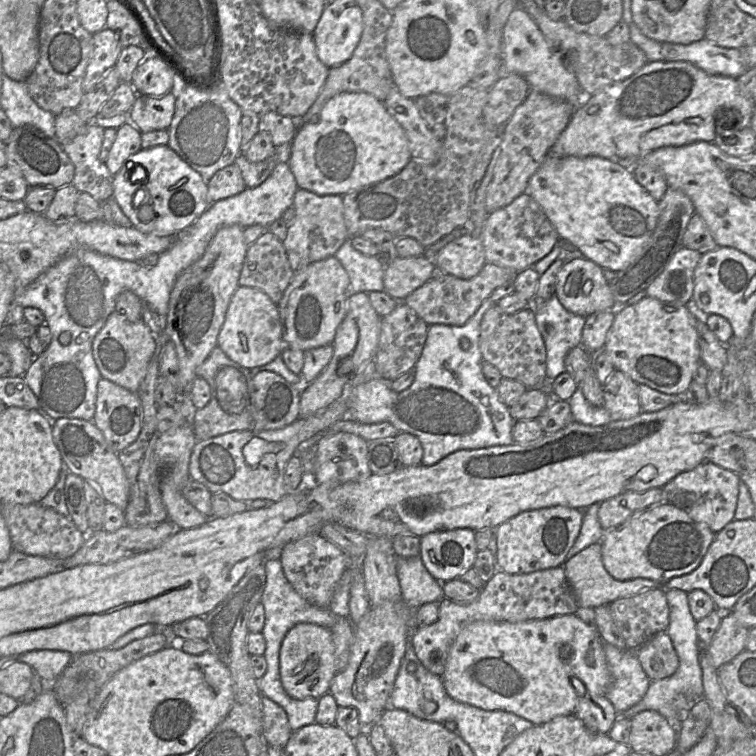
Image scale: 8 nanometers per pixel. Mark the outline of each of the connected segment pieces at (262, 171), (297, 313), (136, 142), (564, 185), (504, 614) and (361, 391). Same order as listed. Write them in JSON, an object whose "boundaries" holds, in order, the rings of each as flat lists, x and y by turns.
{"boundaries":[[[286,147,283,149,277,149,276,153,273,156,260,162,251,162,245,157,243,153,240,153,236,157,234,163,236,164,236,166,239,167,244,182,246,184,246,187,255,188,261,185,270,176,270,174,273,172,274,168,280,161,288,163,288,159,289,159,289,147]],[[335,256,311,263,295,272,278,303,284,348,307,351,332,344,336,331,346,316,349,293,349,276]],[[131,122,123,124,117,130,117,137,109,151,106,166,114,176,121,169,125,161,142,149,139,129]],[[548,154,531,176,527,191,555,227,559,238,576,246,585,258,618,272,627,267,652,235,658,220,658,202,634,178,626,163,599,156,553,156]],[[562,566,527,574,508,574,496,570,494,575,484,583,479,596,471,603,458,604,442,599,438,604,438,619,429,626,416,629,410,637,410,645,420,663,429,672,439,677,444,673,452,643,466,625,476,621,516,623,540,620,573,614,578,607]],[[490,298,485,299,476,313,461,326,429,325,423,351,414,367,414,381,407,389,396,392,391,389,390,381,378,376,363,384,349,386,342,396,347,401,345,420,365,424,389,422,399,432,413,434,419,439,423,448,421,462,423,466,432,466,457,450,513,444,512,428,515,420,509,412,509,407,500,400,497,390,487,382,482,372,483,358,479,347,480,324,485,312,493,305,495,303]]]}

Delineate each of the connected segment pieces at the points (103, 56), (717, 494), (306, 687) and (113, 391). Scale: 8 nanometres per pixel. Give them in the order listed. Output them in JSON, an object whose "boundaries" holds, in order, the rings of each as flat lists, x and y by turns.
{"boundaries":[[[104,28,92,36,93,51,82,81,83,93,89,92,104,75,115,67,122,46,119,34]],[[705,461,691,470,679,473,670,480,662,488,664,502,683,510,696,522,706,524,716,534,733,520,739,482,739,474]],[[298,623,285,635,279,655,281,684,288,696,303,700,319,699,329,691,335,677,335,648,329,629,312,623]],[[101,377,97,384,92,422,102,432,113,452,119,453,136,440,141,421,142,408,138,393]]]}

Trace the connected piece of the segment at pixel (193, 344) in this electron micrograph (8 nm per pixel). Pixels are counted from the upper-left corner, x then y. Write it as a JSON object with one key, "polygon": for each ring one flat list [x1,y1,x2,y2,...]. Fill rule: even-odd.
{"polygon":[[239,225,221,227,212,238,203,256,183,271,170,294,168,311,164,319,164,333,175,347,179,366,179,395,189,397,189,389,197,377,197,369,217,346,218,335,224,323,230,300,239,285,239,277,248,245,244,241,244,228]]}

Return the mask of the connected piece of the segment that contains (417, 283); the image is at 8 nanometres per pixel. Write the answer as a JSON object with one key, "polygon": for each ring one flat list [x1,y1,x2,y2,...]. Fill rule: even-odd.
{"polygon":[[398,256,384,268,384,291,396,300,404,301,430,278,435,266,424,256]]}

